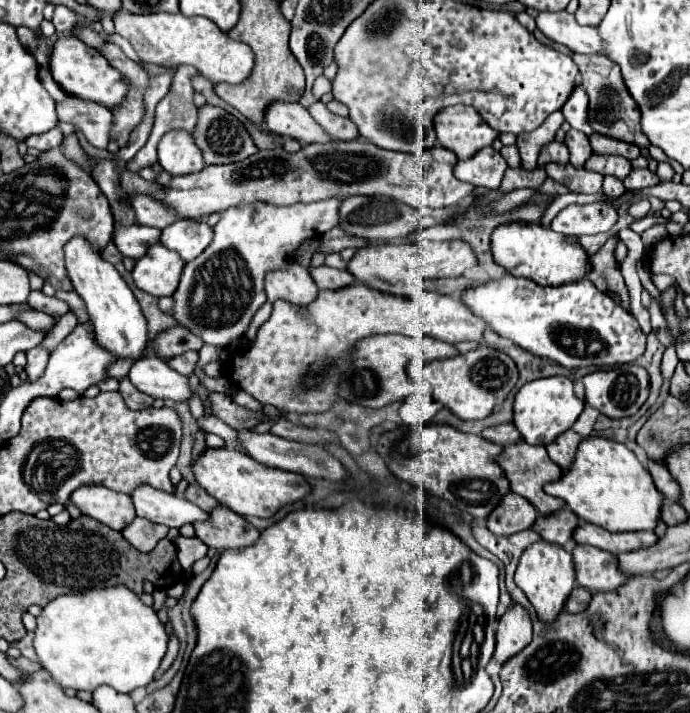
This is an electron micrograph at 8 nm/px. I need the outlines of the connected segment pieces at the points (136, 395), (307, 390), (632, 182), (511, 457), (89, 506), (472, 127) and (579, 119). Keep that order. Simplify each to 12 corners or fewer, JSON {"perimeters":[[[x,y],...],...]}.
{"perimeters":[[[128,378],[120,380],[118,392],[132,410],[152,406],[152,398],[138,392]],[[352,284],[274,302],[230,378],[262,406],[324,412],[374,334],[484,342],[456,296]],[[632,170],[626,190],[644,190],[660,184],[660,178],[646,170]],[[524,440],[502,448],[496,462],[510,490],[540,514],[562,508],[542,490],[560,478],[544,446]],[[80,486],[82,514],[124,530],[136,516],[128,494]],[[472,106],[434,116],[438,144],[458,160],[494,142],[498,132]],[[574,90],[562,114],[572,128],[594,134],[588,124],[588,96]]]}

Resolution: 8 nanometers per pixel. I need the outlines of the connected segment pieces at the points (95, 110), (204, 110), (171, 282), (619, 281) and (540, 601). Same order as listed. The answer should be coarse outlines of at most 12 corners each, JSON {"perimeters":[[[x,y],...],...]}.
{"perimeters":[[[68,96],[56,104],[60,122],[78,126],[90,144],[106,148],[112,112]],[[216,106],[198,110],[192,130],[204,164],[256,154],[246,128]],[[156,242],[136,260],[136,288],[172,296],[182,258]],[[598,250],[588,258],[592,280],[624,310],[630,310],[630,294],[612,252]],[[536,542],[516,584],[554,622],[576,584],[572,554]]]}

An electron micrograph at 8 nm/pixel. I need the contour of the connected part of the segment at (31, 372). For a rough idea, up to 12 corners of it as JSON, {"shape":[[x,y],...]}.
{"shape":[[42,346],[28,354],[28,380],[40,378],[50,352]]}

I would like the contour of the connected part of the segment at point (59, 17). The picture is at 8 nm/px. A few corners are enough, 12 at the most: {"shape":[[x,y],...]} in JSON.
{"shape":[[56,6],[51,21],[57,32],[69,32],[78,16]]}

